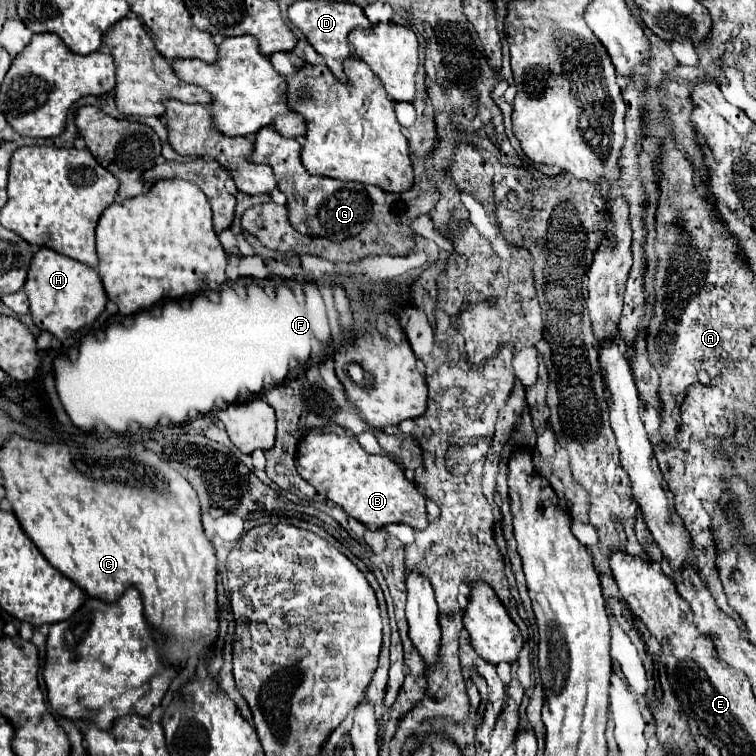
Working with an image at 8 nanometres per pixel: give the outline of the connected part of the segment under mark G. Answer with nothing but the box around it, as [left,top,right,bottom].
[251,126,373,242]

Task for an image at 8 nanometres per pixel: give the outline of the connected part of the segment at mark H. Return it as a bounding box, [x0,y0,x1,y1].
[23,248,107,340]

